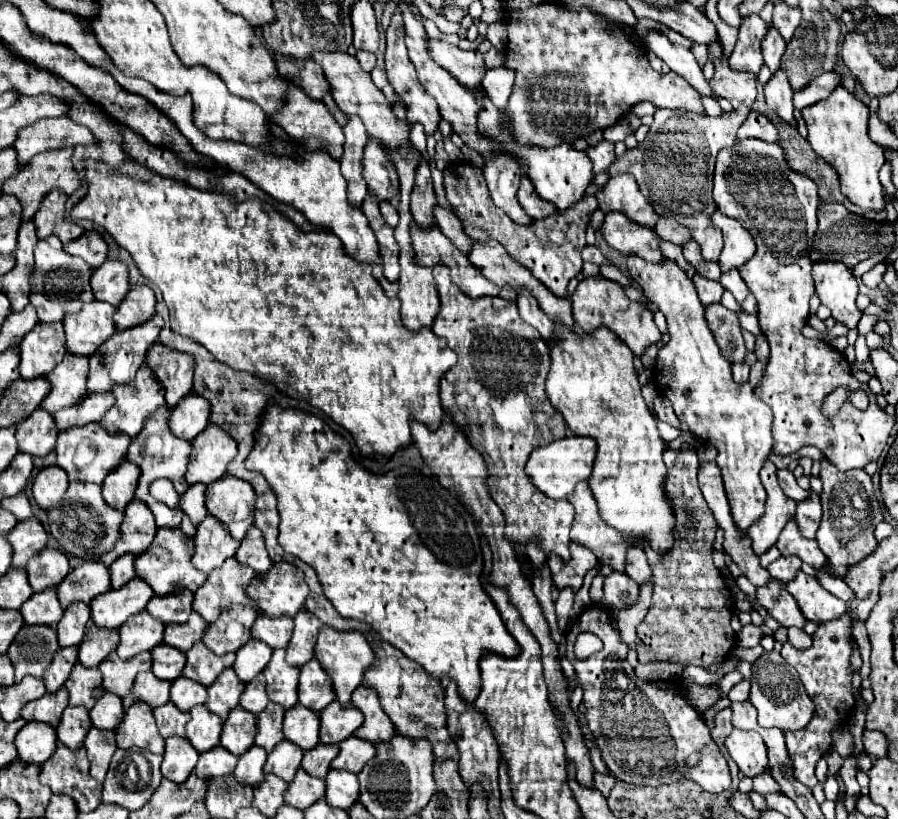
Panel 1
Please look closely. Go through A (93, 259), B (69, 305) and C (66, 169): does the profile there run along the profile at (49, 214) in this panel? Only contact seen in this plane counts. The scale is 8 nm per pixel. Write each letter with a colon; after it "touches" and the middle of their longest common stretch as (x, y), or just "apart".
A: touches (73, 239)
B: touches (53, 235)
C: touches (43, 198)

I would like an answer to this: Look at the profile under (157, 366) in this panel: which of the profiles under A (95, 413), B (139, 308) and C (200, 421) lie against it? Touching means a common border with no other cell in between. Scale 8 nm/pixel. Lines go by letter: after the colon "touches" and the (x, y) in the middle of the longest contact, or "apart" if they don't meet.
A: apart
B: apart
C: touches (181, 400)

